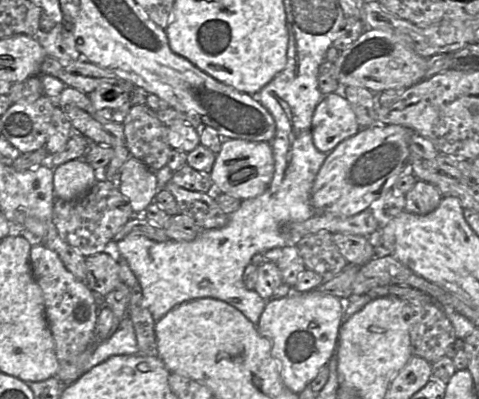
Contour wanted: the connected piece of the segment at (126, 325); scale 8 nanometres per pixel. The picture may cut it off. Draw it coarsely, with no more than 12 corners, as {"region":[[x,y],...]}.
{"region":[[121,319],[93,346],[85,373],[111,356],[139,354],[133,323]]}

